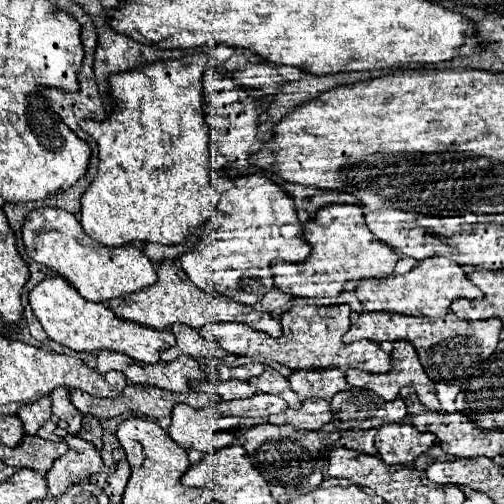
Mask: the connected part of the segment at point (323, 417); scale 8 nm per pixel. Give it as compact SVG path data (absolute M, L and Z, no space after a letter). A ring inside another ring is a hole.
M305 400L301 409L288 409L280 415L271 415L269 423L277 426L290 425L296 429L319 430L332 420L333 413L328 402Z

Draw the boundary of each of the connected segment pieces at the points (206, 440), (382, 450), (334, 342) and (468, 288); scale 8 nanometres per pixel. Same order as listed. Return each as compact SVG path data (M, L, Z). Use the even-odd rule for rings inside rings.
M175 404L173 414L171 414L171 426L169 426L169 436L185 450L195 448L205 454L221 448L225 440L215 440L215 434L223 432L209 432L205 422L209 420L202 409L195 409L187 404Z
M406 422L382 424L374 440L381 460L389 466L409 466L433 444L433 434L419 432L415 426Z
M293 306L281 318L283 336L259 336L257 330L237 324L223 322L215 324L215 338L225 352L249 358L267 358L291 370L321 370L321 368L341 368L343 372L349 368L365 370L365 372L387 372L391 370L391 356L379 348L377 342L361 340L355 344L345 344L341 336L349 330L349 308L347 306Z
M443 256L423 260L405 276L391 276L387 280L365 280L357 286L355 292L367 312L397 312L427 318L443 318L455 298L467 298L473 302L483 298L483 292L479 292L479 288L469 282L463 268Z

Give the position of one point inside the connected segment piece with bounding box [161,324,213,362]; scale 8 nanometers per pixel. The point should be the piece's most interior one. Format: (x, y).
(189, 341)

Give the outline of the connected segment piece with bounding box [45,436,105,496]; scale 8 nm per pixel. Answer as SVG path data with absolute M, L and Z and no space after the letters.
M67 436L65 440L69 444L69 452L57 458L45 476L51 496L61 496L71 484L87 480L105 466L99 450L91 442L79 436Z

